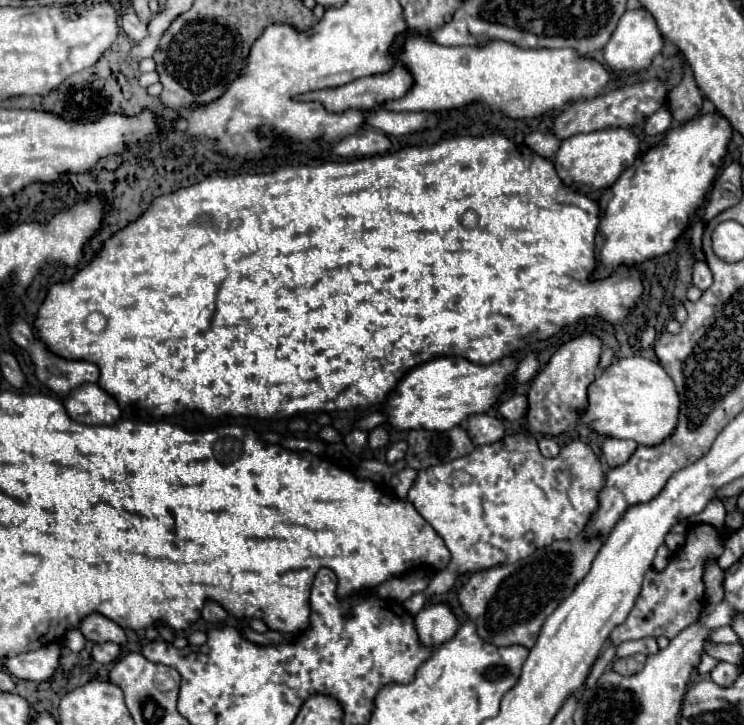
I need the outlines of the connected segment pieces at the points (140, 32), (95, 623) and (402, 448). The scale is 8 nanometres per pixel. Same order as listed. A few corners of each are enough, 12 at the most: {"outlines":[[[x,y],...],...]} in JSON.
{"outlines":[[[121,12],[119,28],[133,42],[147,34],[147,24],[133,12]],[[91,612],[79,630],[91,642],[125,642],[123,628]],[[403,440],[387,448],[387,462],[401,460],[407,452]]]}

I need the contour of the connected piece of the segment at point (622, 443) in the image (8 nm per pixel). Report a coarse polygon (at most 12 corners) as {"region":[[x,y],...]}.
{"region":[[605,438],[601,444],[609,468],[625,464],[635,452],[633,440]]}

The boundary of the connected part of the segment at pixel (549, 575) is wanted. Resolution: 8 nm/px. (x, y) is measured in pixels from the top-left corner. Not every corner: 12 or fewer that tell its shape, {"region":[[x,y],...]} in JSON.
{"region":[[599,538],[553,542],[471,574],[481,638],[533,648],[587,576]]}

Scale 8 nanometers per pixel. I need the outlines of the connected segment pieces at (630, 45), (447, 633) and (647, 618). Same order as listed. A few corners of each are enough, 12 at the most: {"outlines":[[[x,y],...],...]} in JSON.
{"outlines":[[[647,10],[621,16],[603,58],[613,72],[639,72],[663,38]],[[447,604],[419,610],[415,628],[425,646],[455,636],[459,622]],[[709,524],[687,532],[669,566],[649,570],[611,644],[673,638],[705,604],[705,560],[723,536]]]}

